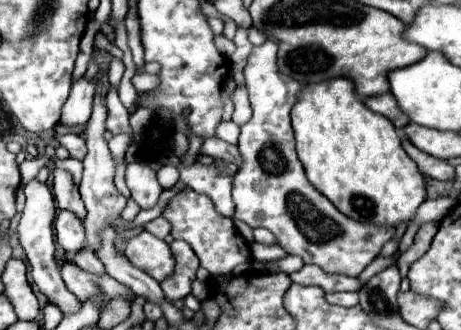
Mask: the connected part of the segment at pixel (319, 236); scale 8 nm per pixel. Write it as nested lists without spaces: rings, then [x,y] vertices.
[[[266,40],[262,46],[252,48],[244,68],[254,114],[240,132],[244,164],[236,172],[232,188],[236,216],[252,228],[268,228],[278,244],[288,254],[300,256],[304,264],[316,264],[328,274],[358,276],[380,254],[384,242],[388,242],[396,230],[392,226],[362,224],[348,218],[308,182],[294,150],[294,132],[290,126],[290,108],[302,84],[278,72],[276,52],[278,44]]]

